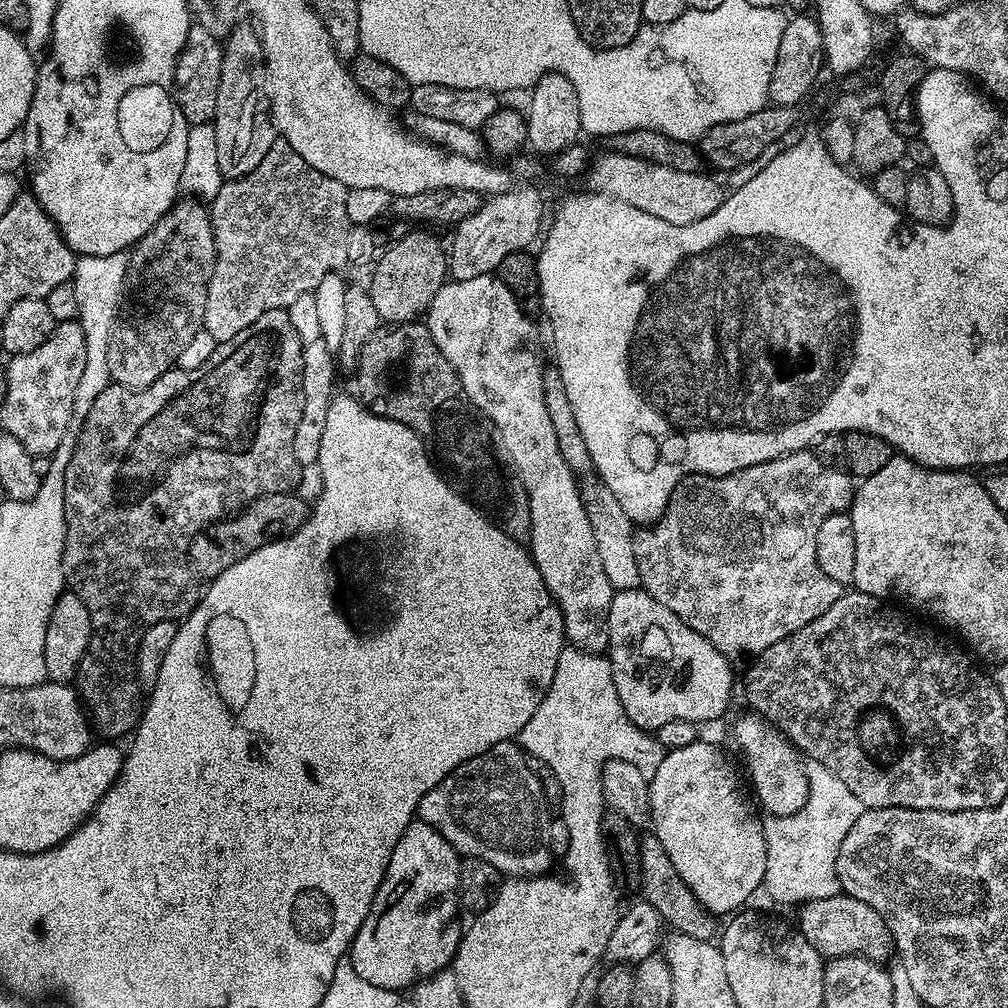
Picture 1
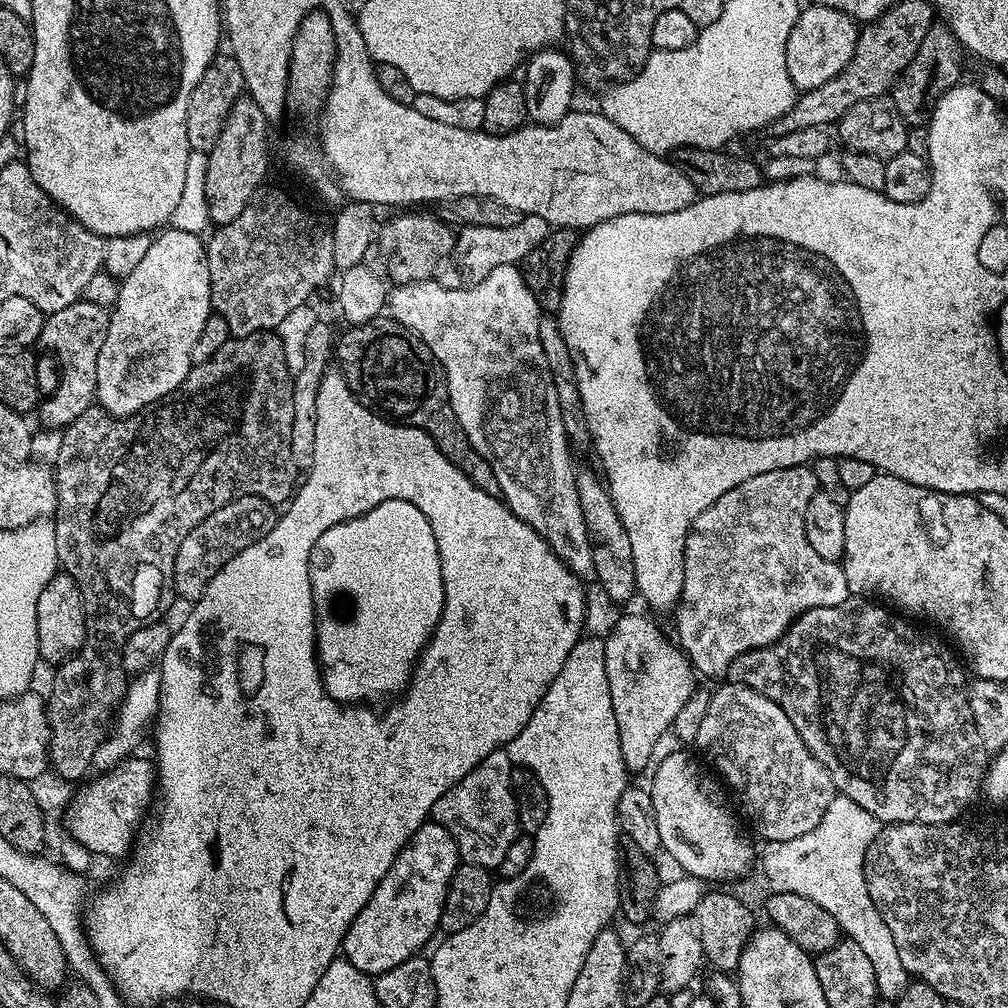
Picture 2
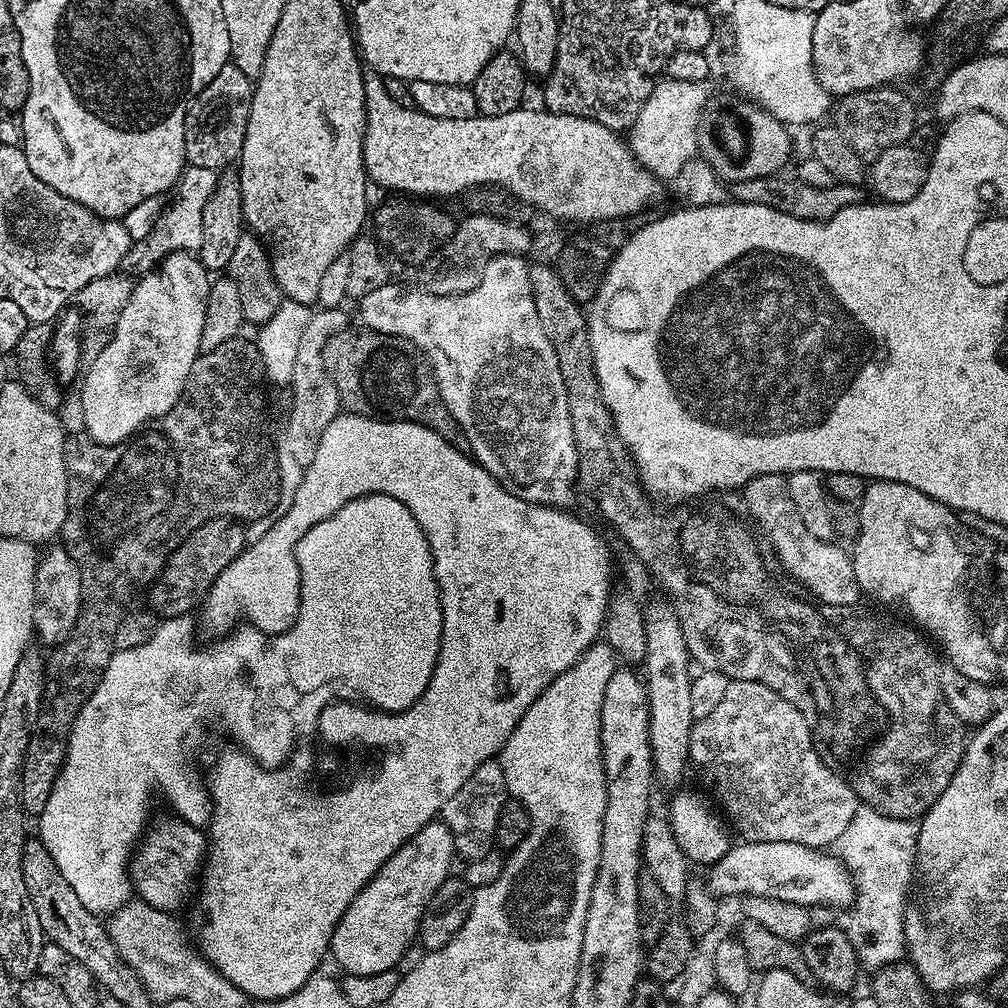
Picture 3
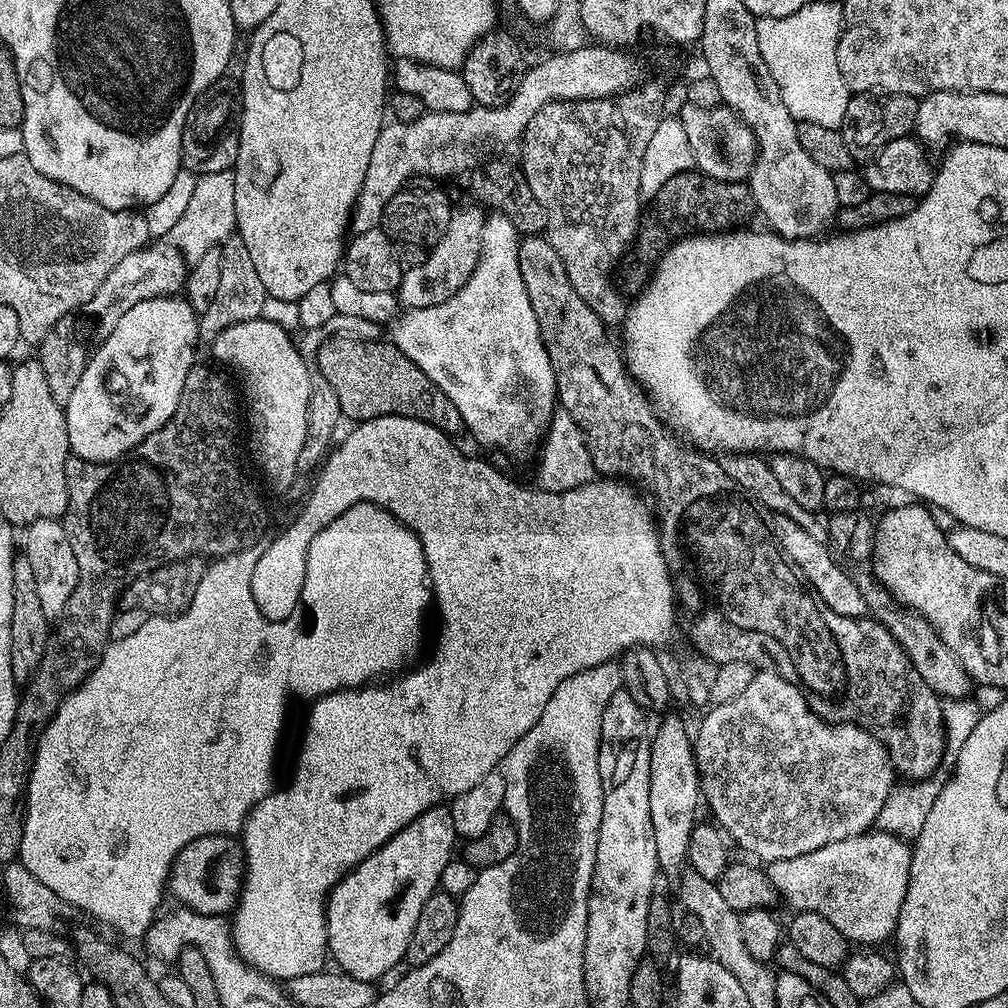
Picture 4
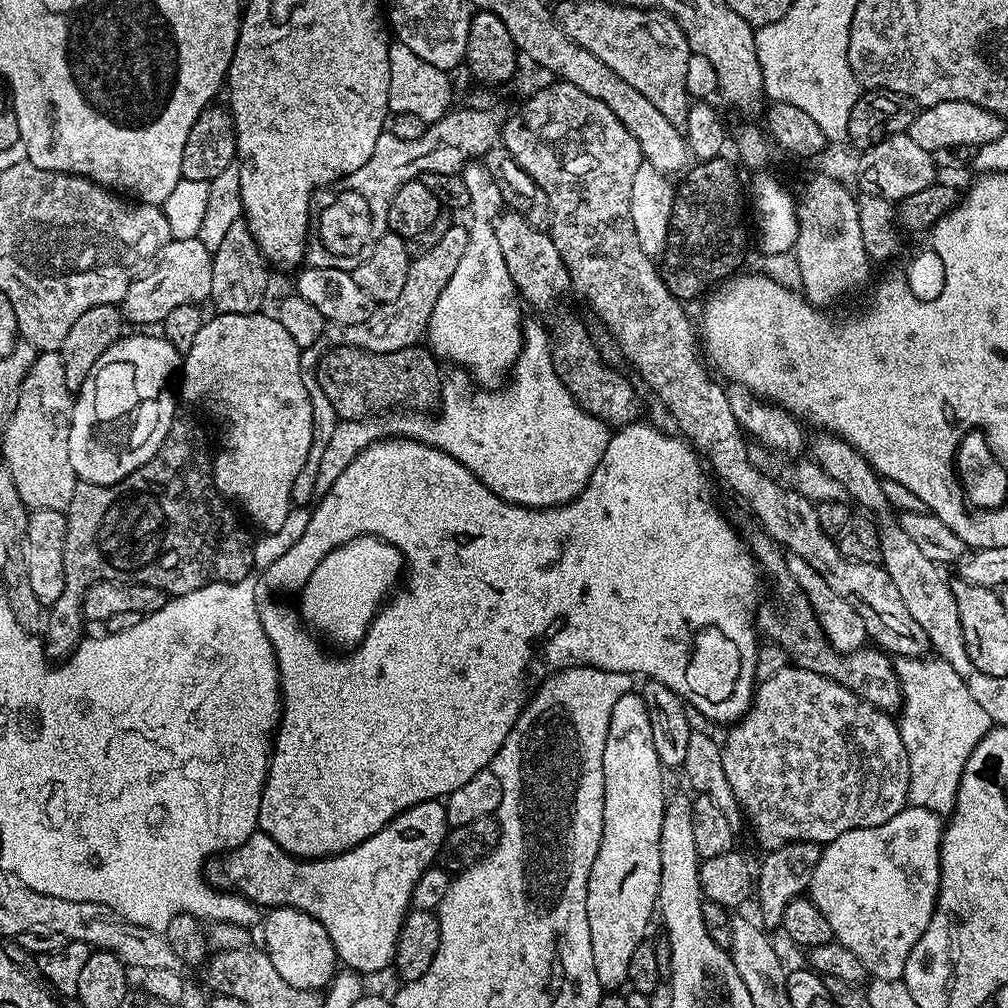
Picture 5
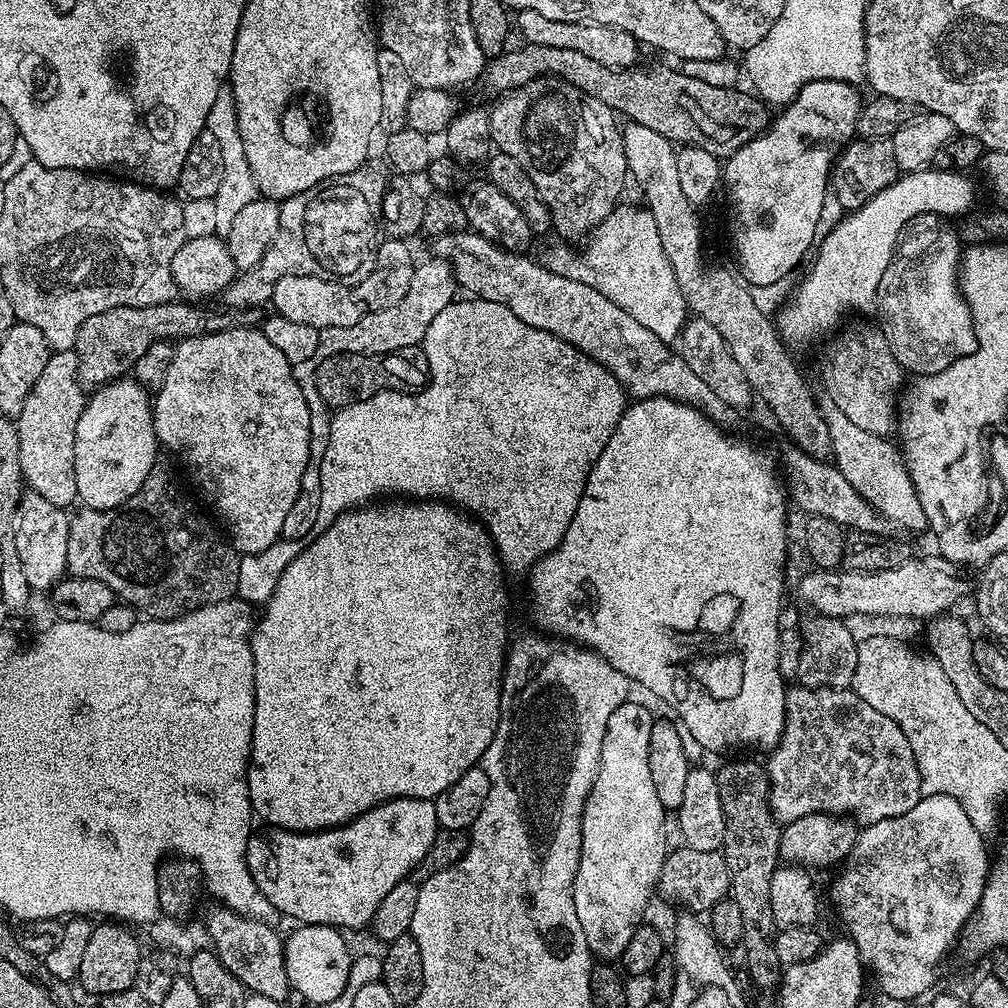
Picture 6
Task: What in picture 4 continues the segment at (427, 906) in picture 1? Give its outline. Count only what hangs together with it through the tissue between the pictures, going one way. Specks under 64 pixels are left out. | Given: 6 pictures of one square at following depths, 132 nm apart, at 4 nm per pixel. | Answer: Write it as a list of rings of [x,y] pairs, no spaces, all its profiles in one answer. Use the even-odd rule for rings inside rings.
[[[437,806],[426,810],[414,822],[410,822],[394,838],[386,840],[383,846],[364,861],[347,872],[328,894],[326,901],[326,923],[328,925],[328,951],[347,976],[359,980],[379,981],[390,966],[403,961],[408,955],[410,934],[418,926],[418,914],[422,906],[440,888],[442,870],[454,859],[452,847],[458,837],[452,821],[452,810],[448,806]]]

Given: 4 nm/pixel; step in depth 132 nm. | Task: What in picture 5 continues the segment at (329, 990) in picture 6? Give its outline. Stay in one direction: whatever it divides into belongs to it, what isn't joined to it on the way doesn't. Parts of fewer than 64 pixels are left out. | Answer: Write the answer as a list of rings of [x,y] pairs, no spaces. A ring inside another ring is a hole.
[[[277,906],[263,917],[263,924],[262,948],[268,953],[270,962],[274,962],[274,970],[278,970],[278,974],[298,990],[314,992],[327,989],[338,971],[338,961],[334,946],[319,922],[297,908]]]

